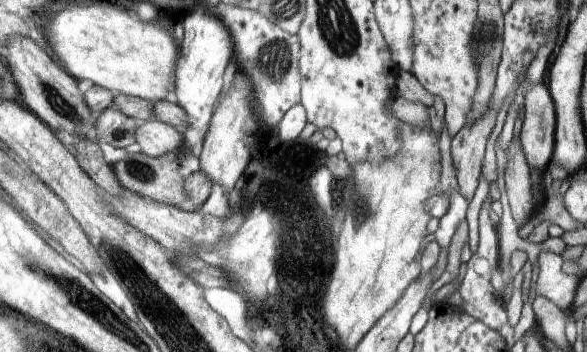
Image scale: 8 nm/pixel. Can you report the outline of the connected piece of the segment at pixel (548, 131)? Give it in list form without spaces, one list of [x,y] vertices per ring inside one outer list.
[[[544,84],[524,91],[524,107],[520,145],[530,169],[544,170],[553,154],[556,129],[555,109]]]

